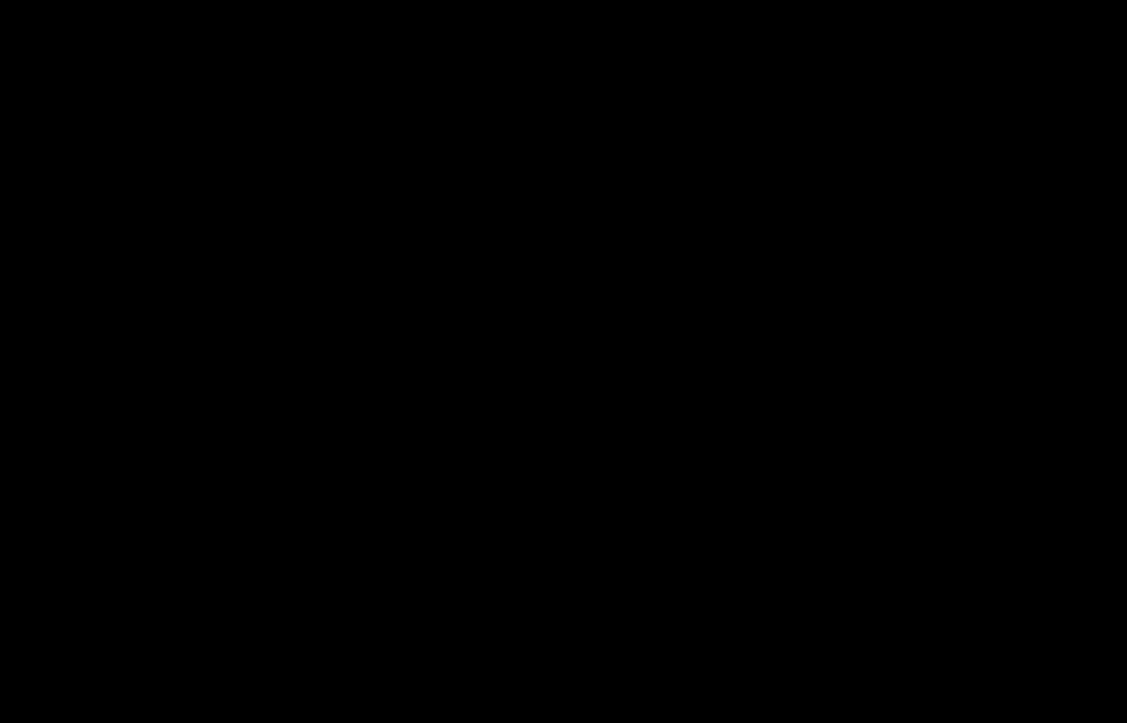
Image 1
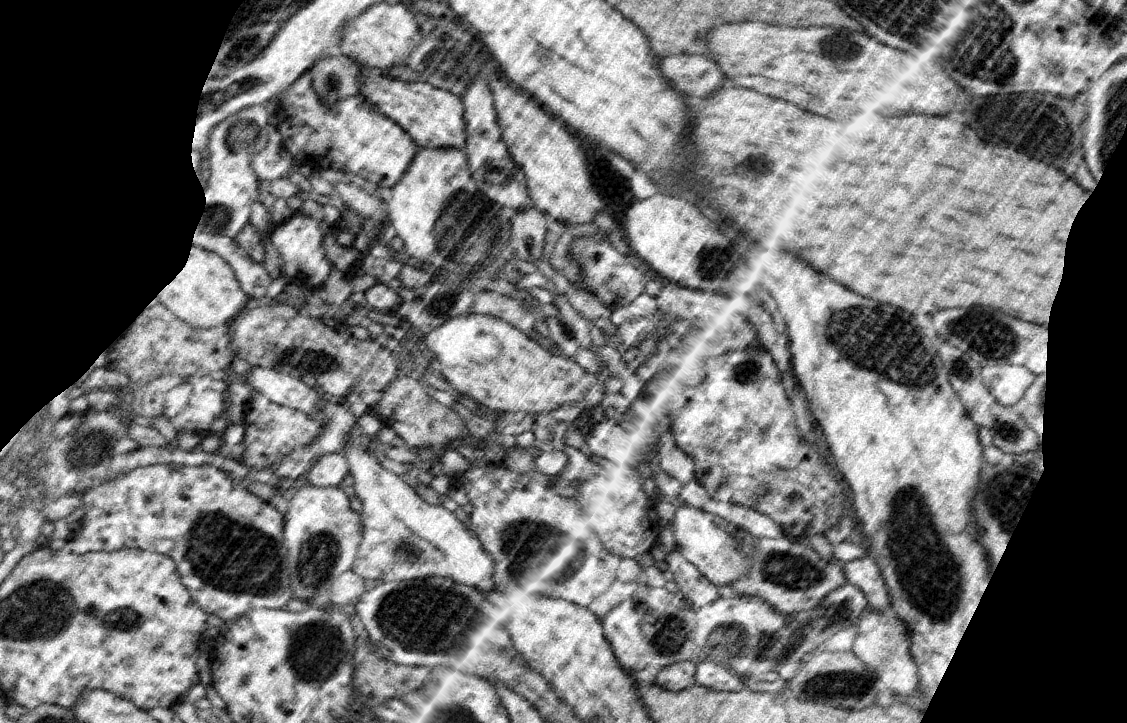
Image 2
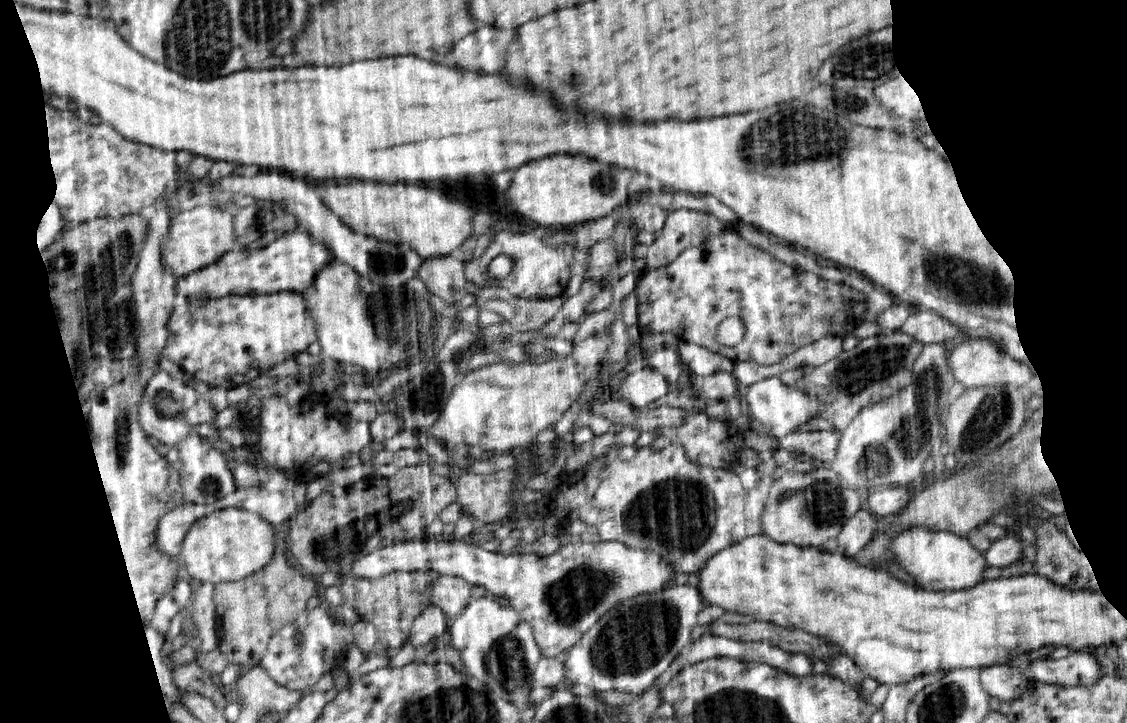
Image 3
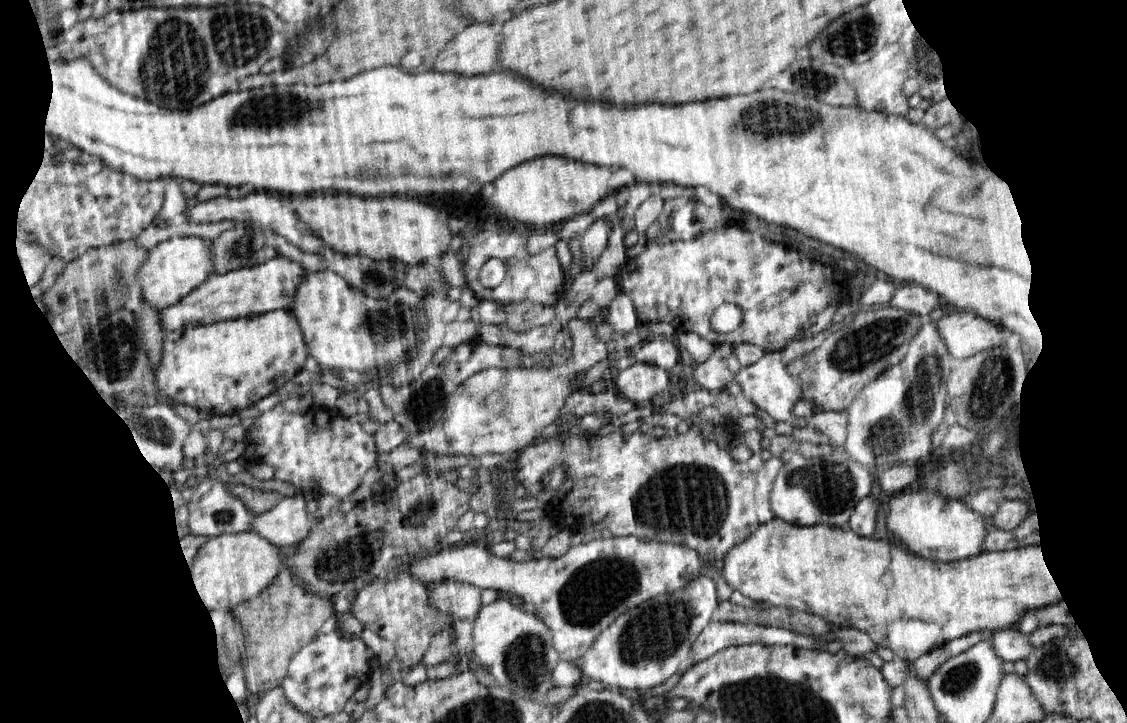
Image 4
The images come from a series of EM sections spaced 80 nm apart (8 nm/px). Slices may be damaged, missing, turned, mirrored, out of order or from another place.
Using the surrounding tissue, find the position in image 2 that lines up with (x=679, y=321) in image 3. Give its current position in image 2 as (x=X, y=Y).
(x=678, y=404)

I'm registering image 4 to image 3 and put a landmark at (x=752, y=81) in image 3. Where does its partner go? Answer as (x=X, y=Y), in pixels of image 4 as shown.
(x=730, y=68)

